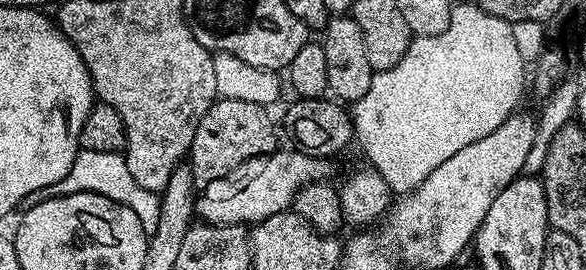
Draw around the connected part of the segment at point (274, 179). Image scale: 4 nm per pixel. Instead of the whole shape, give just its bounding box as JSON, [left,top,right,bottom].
[195,147,334,227]

